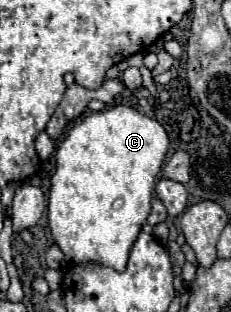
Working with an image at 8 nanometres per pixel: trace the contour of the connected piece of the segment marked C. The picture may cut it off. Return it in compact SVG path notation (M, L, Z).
M126 104L90 112L84 116L84 120L74 122L54 154L56 170L52 174L48 192L48 224L54 242L66 256L66 262L84 264L94 260L118 272L126 268L130 248L150 214L152 192L168 146L170 140L164 126L156 118L150 118Z

